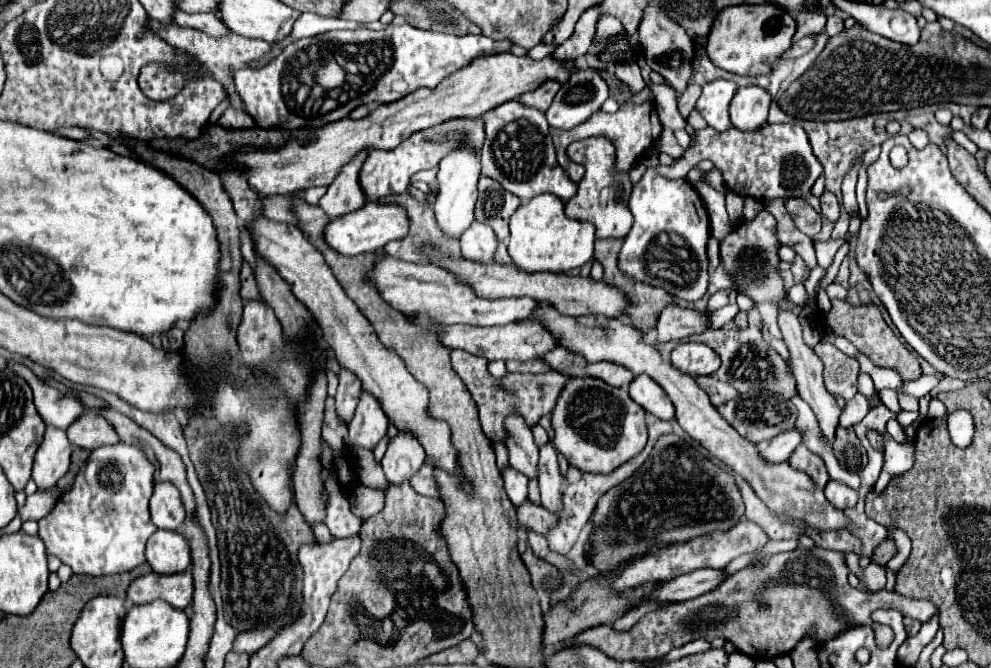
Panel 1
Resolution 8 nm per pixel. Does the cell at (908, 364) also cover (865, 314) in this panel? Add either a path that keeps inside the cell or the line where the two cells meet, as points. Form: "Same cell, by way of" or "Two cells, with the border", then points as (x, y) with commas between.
Same cell, by way of (904, 354), (886, 342)

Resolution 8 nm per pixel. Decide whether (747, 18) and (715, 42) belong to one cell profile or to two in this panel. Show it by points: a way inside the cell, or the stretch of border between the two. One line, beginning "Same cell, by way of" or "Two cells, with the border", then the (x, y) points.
Same cell, by way of (727, 34)

